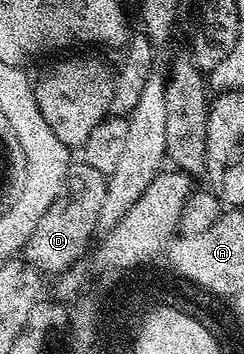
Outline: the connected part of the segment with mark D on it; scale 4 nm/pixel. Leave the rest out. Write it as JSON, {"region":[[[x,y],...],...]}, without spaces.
{"region":[[[85,163],[71,164],[66,173],[65,189],[56,203],[44,211],[40,223],[36,223],[32,235],[26,241],[24,260],[27,265],[46,275],[61,275],[81,262],[78,260],[85,255],[94,232],[100,229],[98,220],[104,206],[107,178],[107,174],[96,171],[96,167],[88,167]]]}

